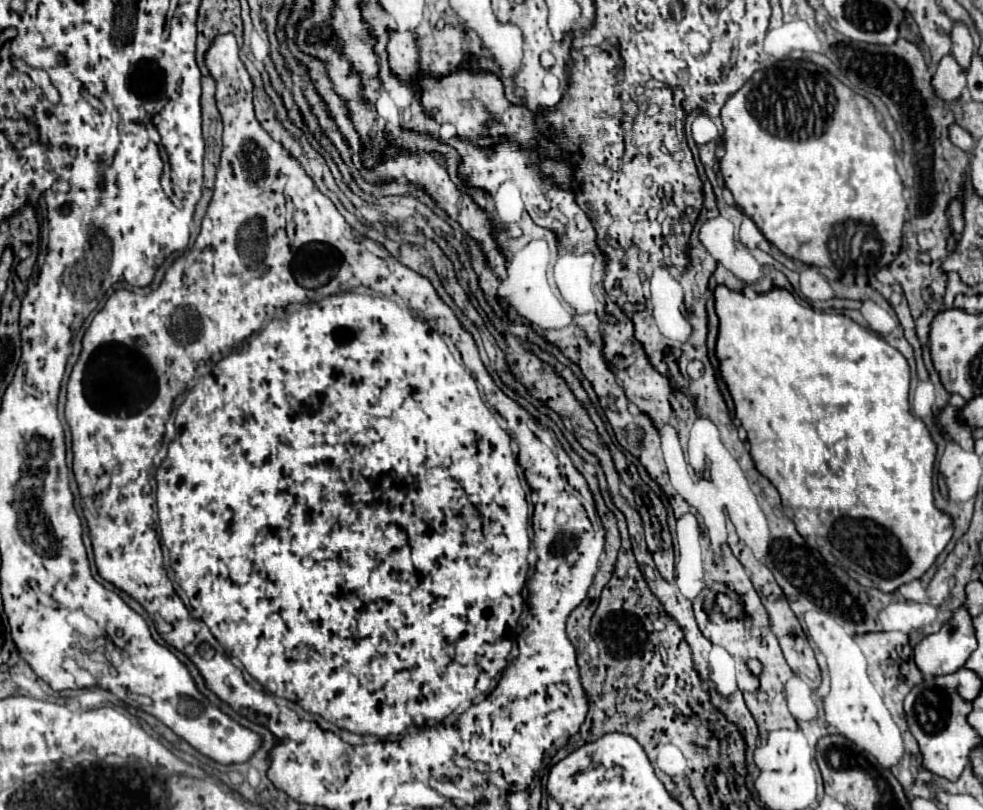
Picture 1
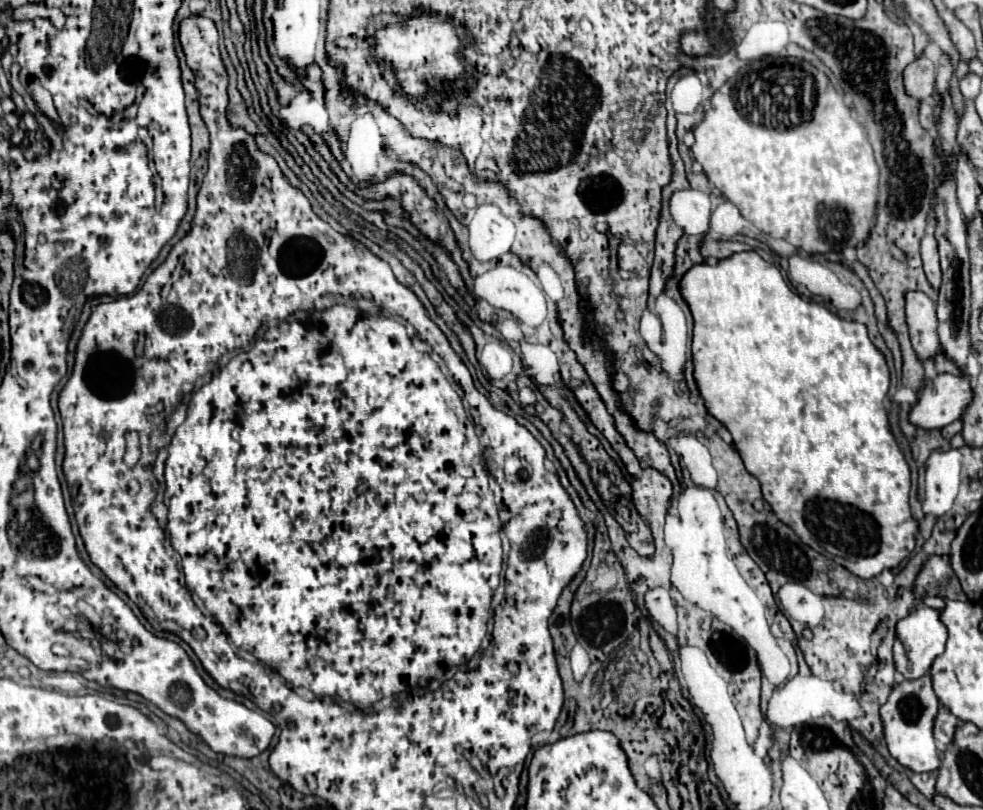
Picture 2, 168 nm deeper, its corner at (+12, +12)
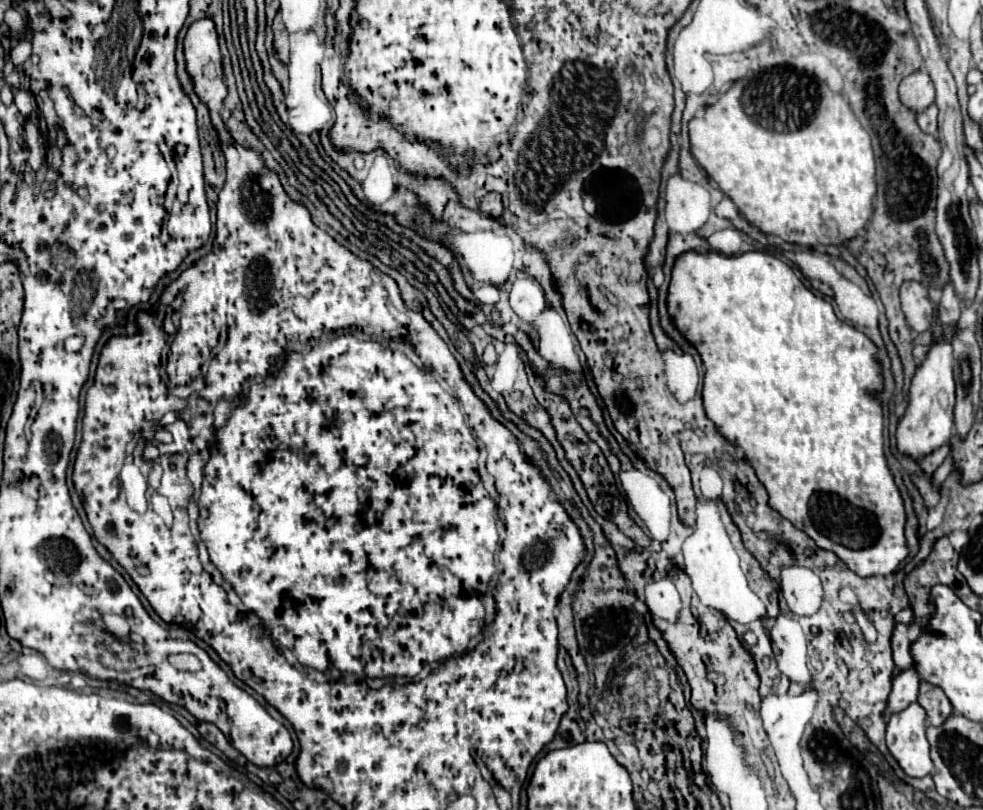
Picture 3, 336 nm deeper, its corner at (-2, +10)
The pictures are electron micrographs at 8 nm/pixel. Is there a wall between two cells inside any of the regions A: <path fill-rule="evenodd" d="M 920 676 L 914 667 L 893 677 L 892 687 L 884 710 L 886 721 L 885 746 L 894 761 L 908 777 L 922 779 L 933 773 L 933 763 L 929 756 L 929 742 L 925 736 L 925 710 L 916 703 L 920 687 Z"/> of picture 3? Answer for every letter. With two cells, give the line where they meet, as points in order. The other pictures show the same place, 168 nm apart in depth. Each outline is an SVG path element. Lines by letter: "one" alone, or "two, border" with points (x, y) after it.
A: two, border (915, 702), (913, 701), (905, 708), (891, 713), (887, 717)

